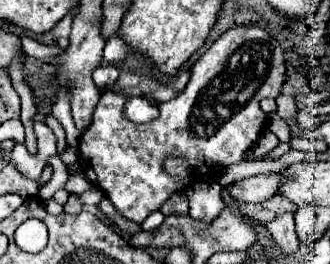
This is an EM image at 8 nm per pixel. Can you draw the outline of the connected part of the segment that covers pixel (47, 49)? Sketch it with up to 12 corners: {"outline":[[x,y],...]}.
{"outline":[[22,37],[28,57],[46,59],[61,52],[58,46],[42,45]]}

